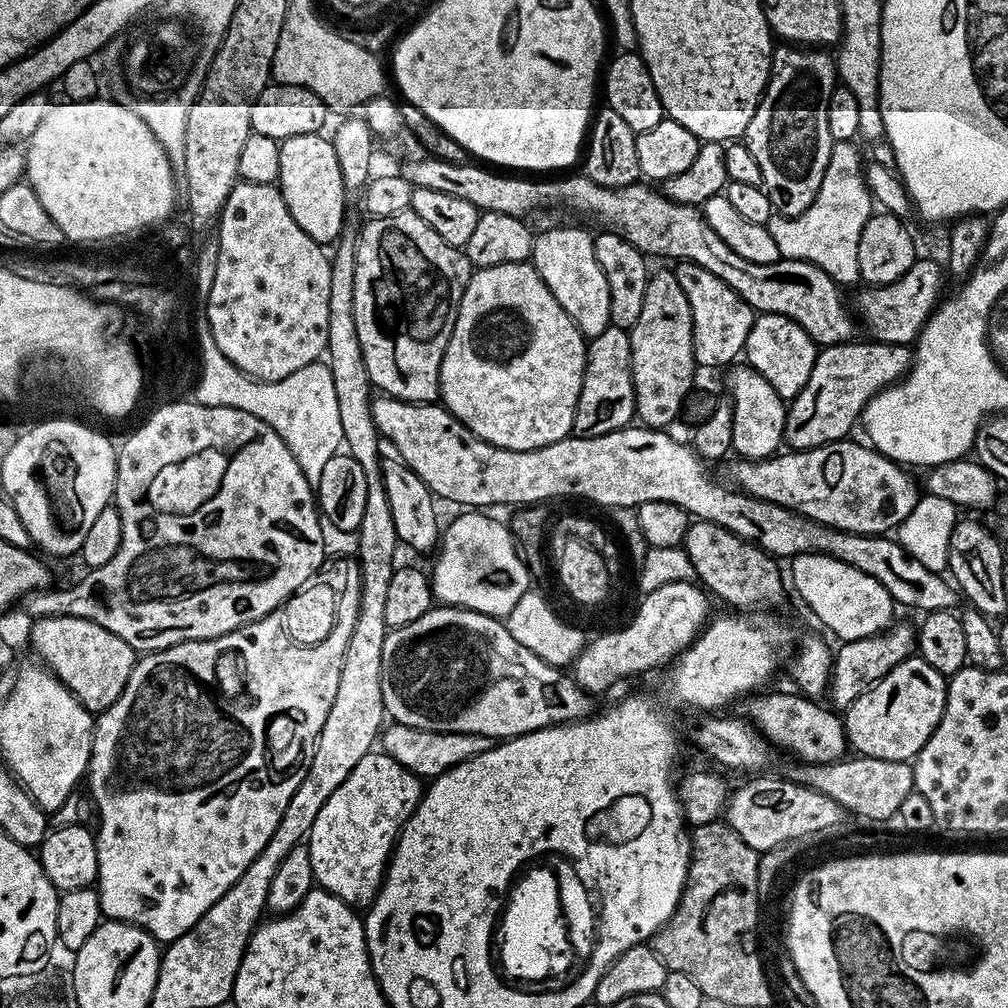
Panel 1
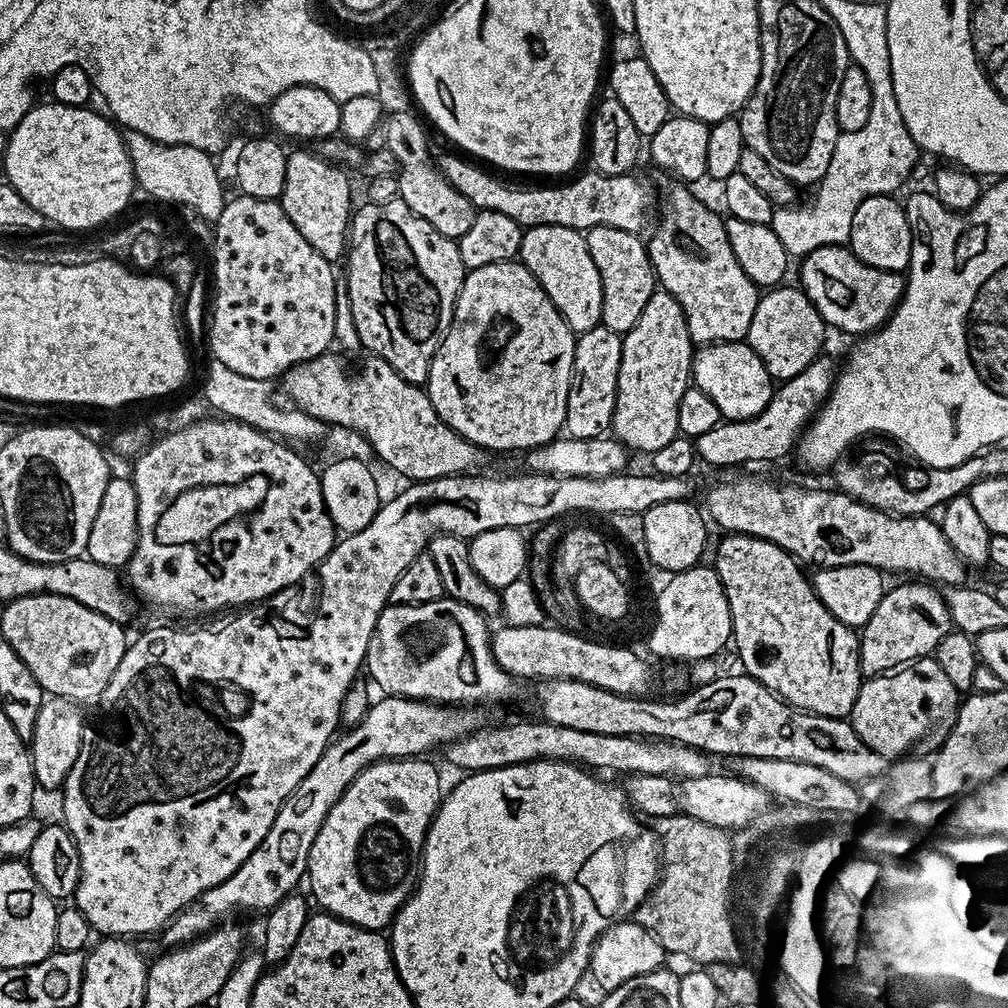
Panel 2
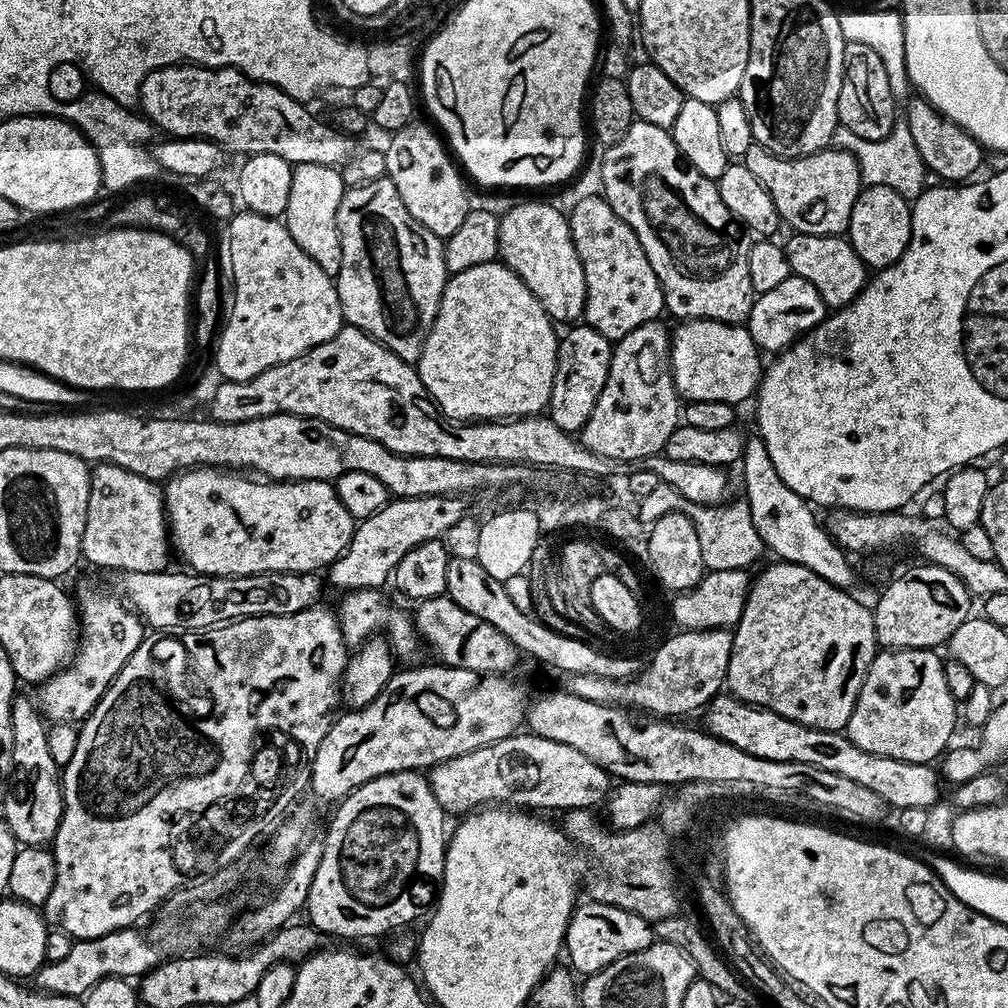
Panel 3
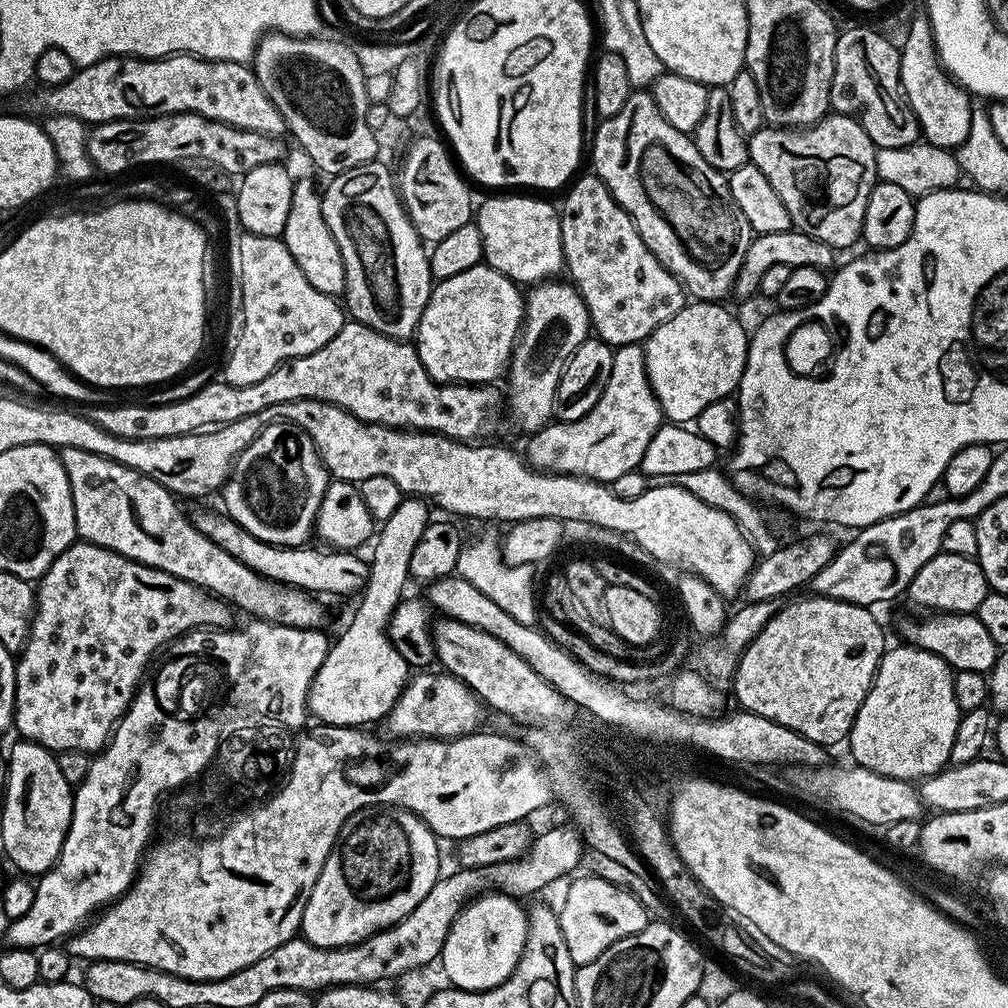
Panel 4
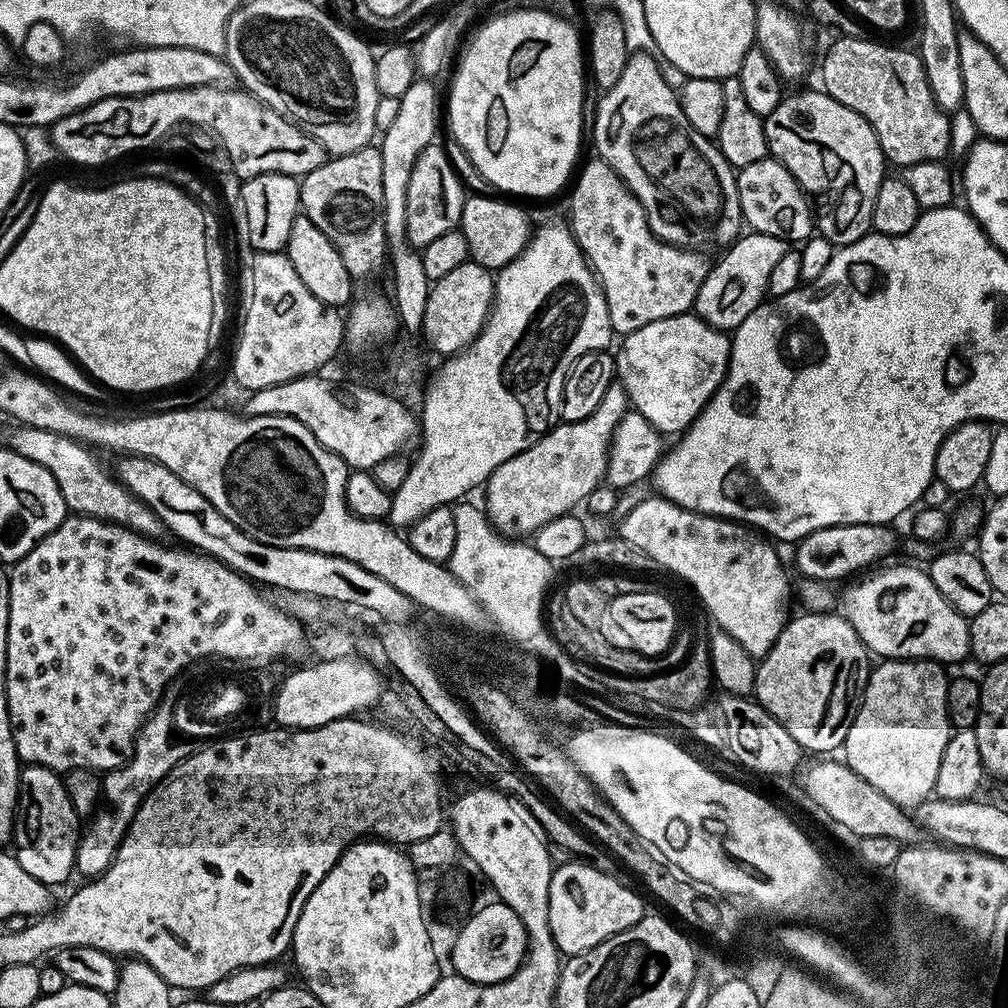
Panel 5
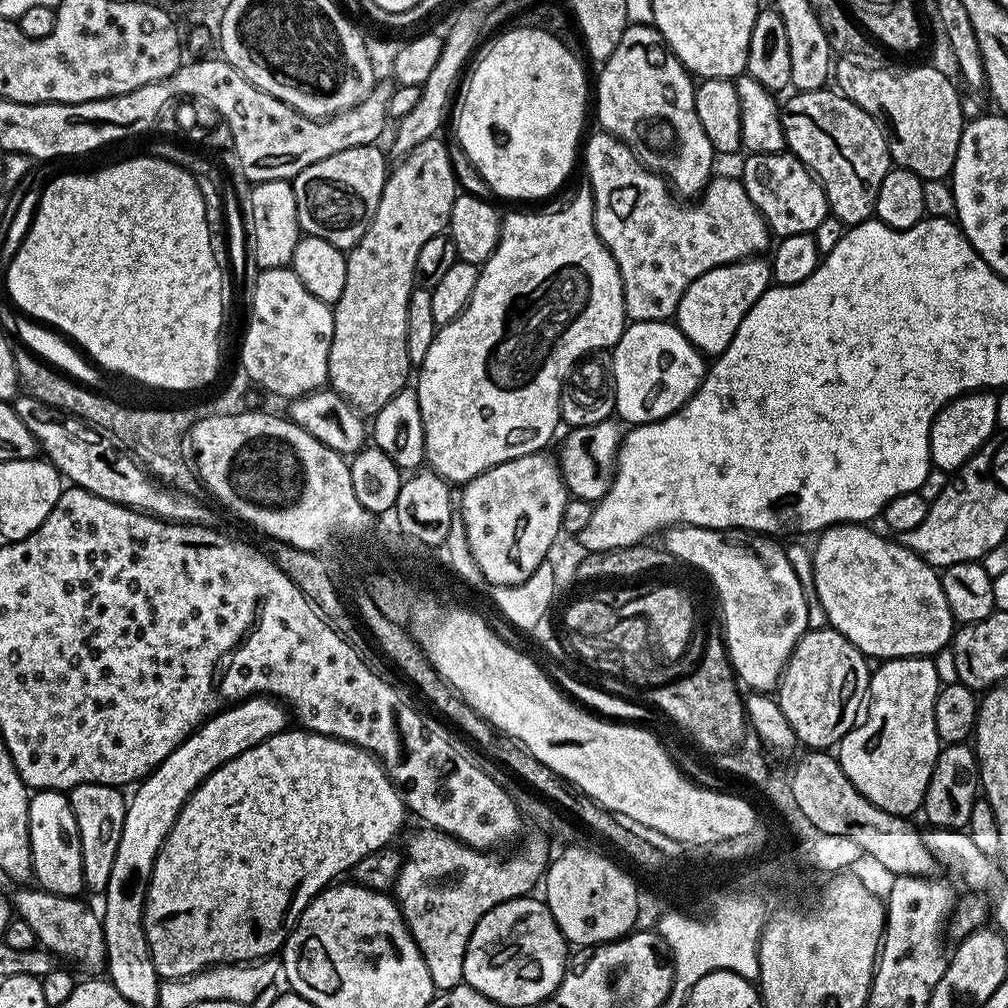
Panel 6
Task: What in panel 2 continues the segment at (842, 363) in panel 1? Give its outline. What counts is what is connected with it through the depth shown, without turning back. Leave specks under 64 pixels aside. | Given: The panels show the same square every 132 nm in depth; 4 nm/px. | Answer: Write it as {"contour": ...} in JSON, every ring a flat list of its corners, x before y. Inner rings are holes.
{"contour":[[825,358,812,361,802,374,783,381,773,391,770,402,762,414,749,420,724,420,715,424,706,434,695,437,695,455,713,464,716,468,732,470,735,464,764,464,767,460,780,460,787,452,791,453,803,433,806,422,811,421,814,413,824,403,832,390,838,375,837,369]]}

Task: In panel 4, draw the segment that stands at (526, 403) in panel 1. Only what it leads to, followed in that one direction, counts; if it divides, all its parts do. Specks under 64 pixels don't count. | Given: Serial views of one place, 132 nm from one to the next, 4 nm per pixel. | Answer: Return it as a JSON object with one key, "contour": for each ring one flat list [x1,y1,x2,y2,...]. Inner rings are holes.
{"contour":[[480,263,478,266,470,266,470,270,466,270,463,274,454,274,454,278,446,278,439,282,433,283,432,293,426,302,426,306,422,310,422,318,418,322,414,333,414,347,418,358,422,362,422,366,428,372,428,377,435,380,438,384,490,384,500,379,507,373,508,361,512,358,512,349,516,347,516,341,520,334,520,326,524,322,524,306,525,297,520,296,521,289,515,280,506,278,506,274,502,274,498,270,494,270,486,263]]}

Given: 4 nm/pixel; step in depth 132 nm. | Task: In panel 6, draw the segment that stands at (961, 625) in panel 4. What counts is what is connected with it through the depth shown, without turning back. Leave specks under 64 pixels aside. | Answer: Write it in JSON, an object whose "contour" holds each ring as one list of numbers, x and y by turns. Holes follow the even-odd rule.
{"contour":[[833,524,831,528,825,528,823,532,815,537,816,545,812,544,811,558,813,566,814,591,818,602,825,611,825,618,831,627,835,628,850,641,854,647,863,652,865,657,880,656,879,658,899,658,902,656,927,656,935,657,936,653,945,651,952,643,954,635,954,621,952,611,946,602,946,594,940,585,940,578,937,569,928,564,918,554,914,554,899,539,887,540,884,536,879,536,876,532,871,532,871,527,859,524]]}

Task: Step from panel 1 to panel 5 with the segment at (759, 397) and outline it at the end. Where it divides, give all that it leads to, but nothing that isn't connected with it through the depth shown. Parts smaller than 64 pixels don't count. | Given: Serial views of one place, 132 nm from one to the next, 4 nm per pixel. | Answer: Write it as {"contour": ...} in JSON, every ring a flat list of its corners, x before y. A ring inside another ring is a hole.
{"contour":[[695,314,650,322,650,326,634,330,619,343,620,349,614,352,615,379,626,390,634,411,662,434,683,433,696,421,696,415,720,389,732,353,729,333,711,328]]}

